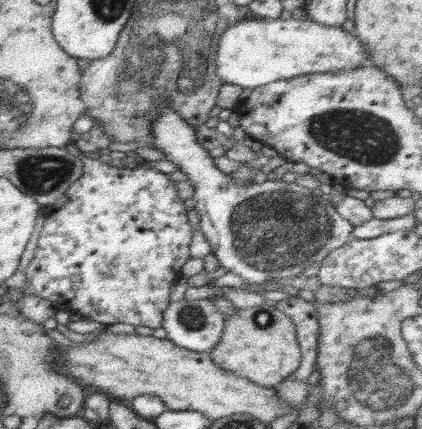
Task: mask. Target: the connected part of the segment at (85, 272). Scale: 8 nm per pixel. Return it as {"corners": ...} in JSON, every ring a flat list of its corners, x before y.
{"corners":[[73,142,65,149,70,155,76,156,81,161,83,174,53,206,44,207,45,221,43,221,43,227,39,231,34,257,26,268,28,286,33,289,36,296,51,302,56,311,69,310,73,312,74,317,87,318,107,326,113,323,130,323,134,326,144,325,151,329,159,329,163,323,163,313,170,304,169,291,183,277,182,267,191,258,189,247,194,231,189,224,187,211,183,205,184,201,178,197,176,183,171,181,168,175,150,169,146,165,139,165,137,169,110,167,106,164,106,158,91,159,85,155,85,152,78,150]]}

